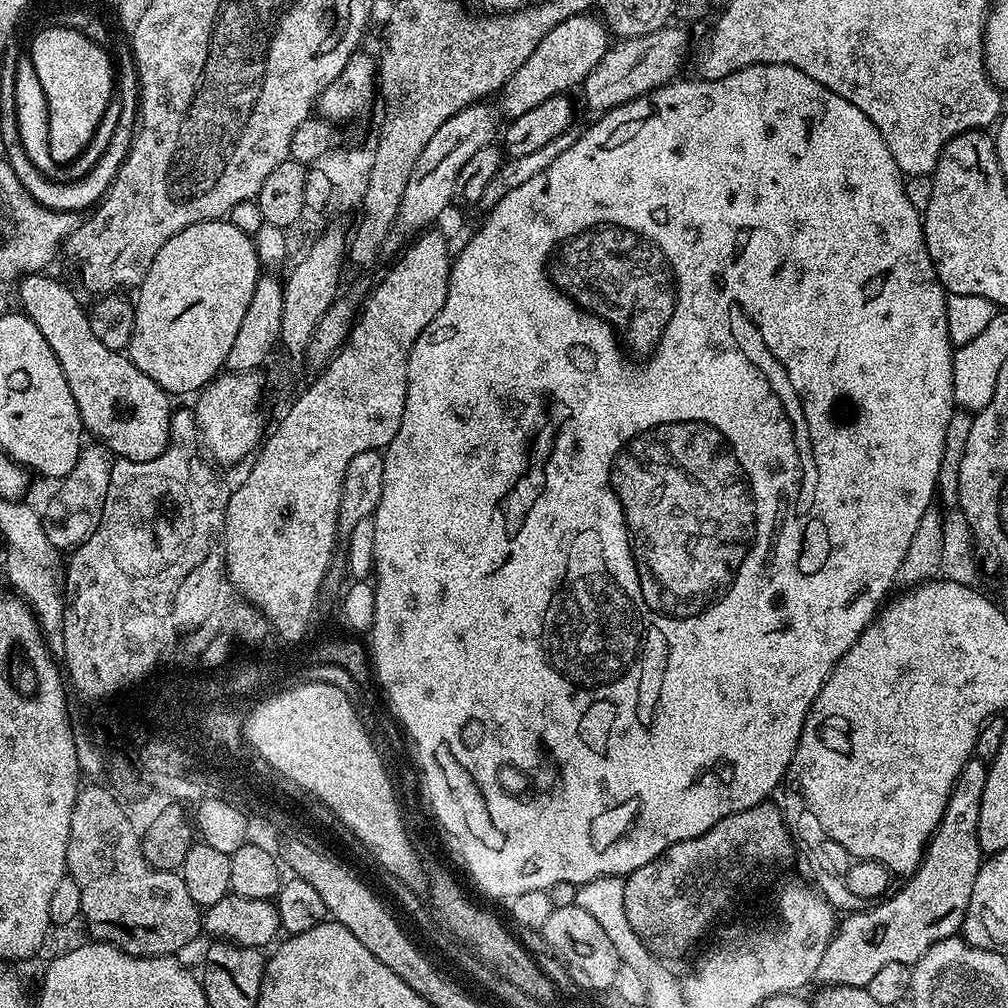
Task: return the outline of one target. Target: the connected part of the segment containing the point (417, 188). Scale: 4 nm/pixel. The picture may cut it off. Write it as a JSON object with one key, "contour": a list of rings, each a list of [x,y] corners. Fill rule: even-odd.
{"contour":[[[488,102],[471,104],[454,118],[442,122],[434,133],[434,138],[426,142],[426,150],[418,154],[418,162],[414,166],[414,174],[410,174],[410,182],[406,182],[406,194],[402,194],[400,208],[396,212],[396,224],[406,231],[415,233],[427,229],[434,220],[448,208],[448,203],[457,195],[457,184],[462,168],[471,157],[483,147],[491,145],[496,132],[496,112]]]}

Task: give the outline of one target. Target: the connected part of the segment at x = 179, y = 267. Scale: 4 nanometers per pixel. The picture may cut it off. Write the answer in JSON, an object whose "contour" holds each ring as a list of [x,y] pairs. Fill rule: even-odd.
{"contour":[[[228,218],[203,220],[197,224],[186,226],[186,230],[174,234],[174,238],[170,238],[164,243],[162,250],[158,250],[158,254],[154,254],[154,262],[150,262],[150,270],[146,270],[146,278],[142,278],[142,282],[135,289],[134,334],[128,343],[126,355],[129,360],[134,362],[134,366],[138,370],[142,370],[142,374],[146,374],[159,388],[164,389],[169,394],[175,394],[175,392],[199,393],[207,388],[217,376],[221,375],[222,369],[228,363],[230,346],[234,346],[234,338],[238,335],[242,318],[246,315],[246,310],[250,306],[250,298],[254,298],[256,283],[262,275],[262,265],[256,253],[257,245],[252,244],[251,238],[238,225],[231,224],[230,221],[231,219]]]}

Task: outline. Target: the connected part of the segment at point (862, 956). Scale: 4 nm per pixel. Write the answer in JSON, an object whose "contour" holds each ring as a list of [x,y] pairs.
{"contour":[[[971,759],[962,766],[952,787],[940,825],[928,839],[916,873],[909,876],[889,895],[859,912],[847,913],[833,931],[832,940],[818,962],[815,979],[821,985],[865,987],[890,962],[914,965],[938,942],[957,935],[964,922],[966,878],[964,882],[964,847],[970,844],[970,825],[974,806],[979,805],[988,777],[985,761]]]}

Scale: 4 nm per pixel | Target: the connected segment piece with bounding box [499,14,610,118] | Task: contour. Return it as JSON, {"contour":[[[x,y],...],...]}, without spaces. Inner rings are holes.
{"contour":[[[585,14],[566,18],[566,22],[554,26],[554,30],[550,30],[550,34],[546,34],[546,38],[538,42],[534,54],[530,54],[530,58],[526,58],[526,62],[522,62],[522,66],[518,66],[518,70],[514,70],[512,77],[504,83],[499,107],[502,112],[504,107],[505,117],[526,114],[526,110],[534,110],[534,106],[538,106],[543,100],[567,93],[567,88],[572,88],[575,84],[576,87],[583,85],[610,47],[607,27],[601,19],[596,17],[595,20],[594,17],[595,15]]]}

